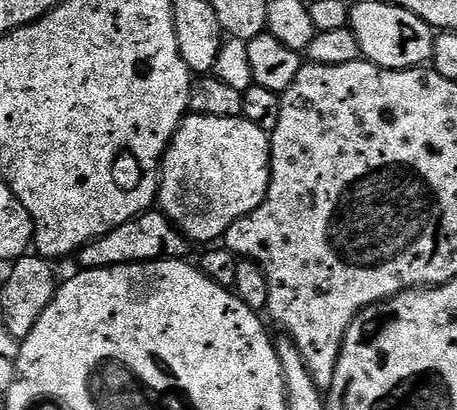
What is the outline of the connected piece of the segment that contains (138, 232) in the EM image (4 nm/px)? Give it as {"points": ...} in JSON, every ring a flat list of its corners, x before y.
{"points":[[150,211,90,241,79,250,75,260,81,269,110,269,116,265,135,265,143,261,179,261,190,256,189,248,189,238,164,213]]}

